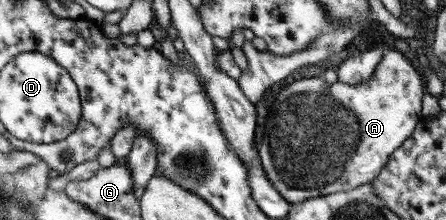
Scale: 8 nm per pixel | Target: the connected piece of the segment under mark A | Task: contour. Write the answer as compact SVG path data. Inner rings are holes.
M389 46L366 83L350 85L338 80L330 85L310 78L280 89L259 149L264 170L274 188L292 204L299 204L317 196L350 192L372 182L389 164L394 150L418 127L420 96L424 94L422 80L424 76L420 76L400 52Z

